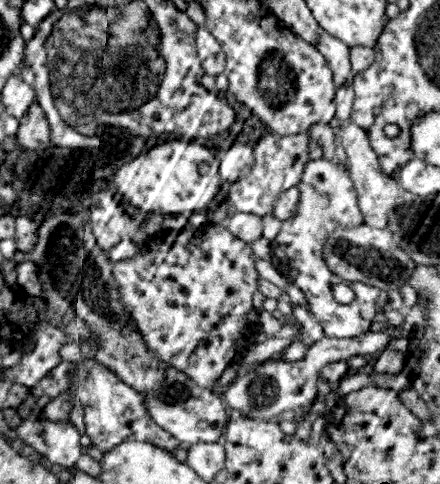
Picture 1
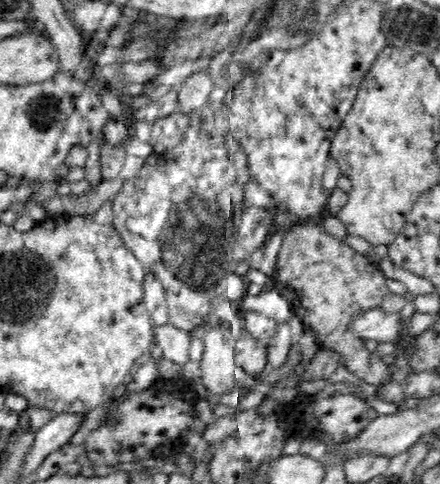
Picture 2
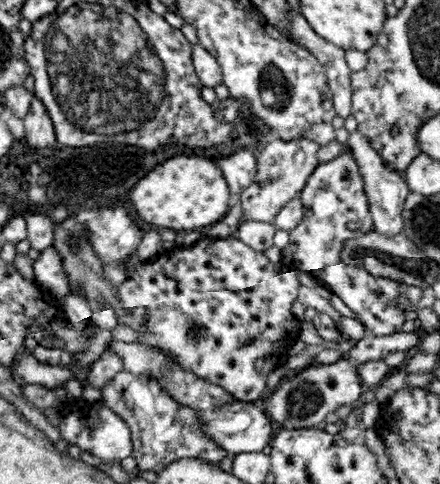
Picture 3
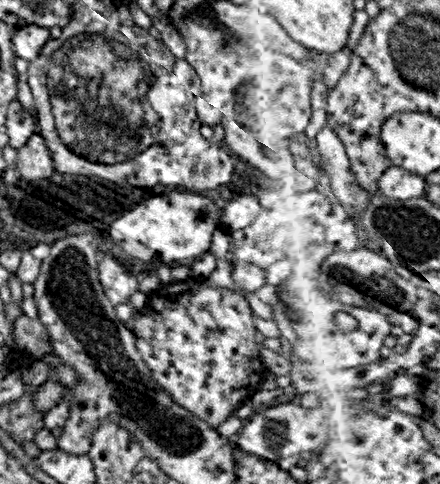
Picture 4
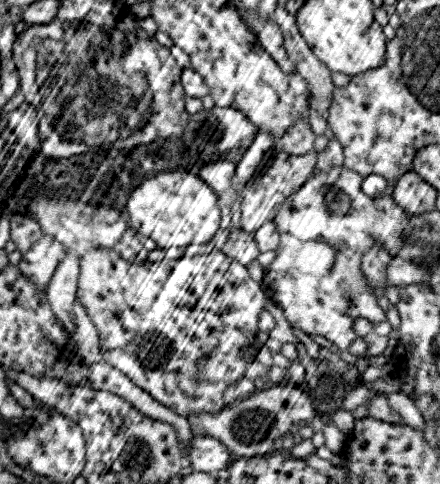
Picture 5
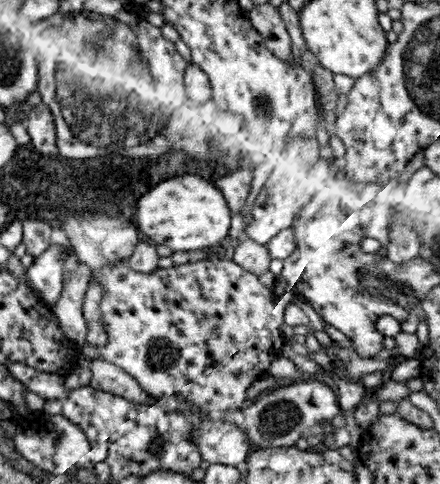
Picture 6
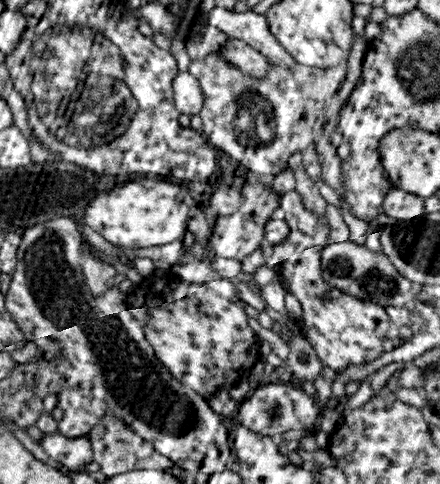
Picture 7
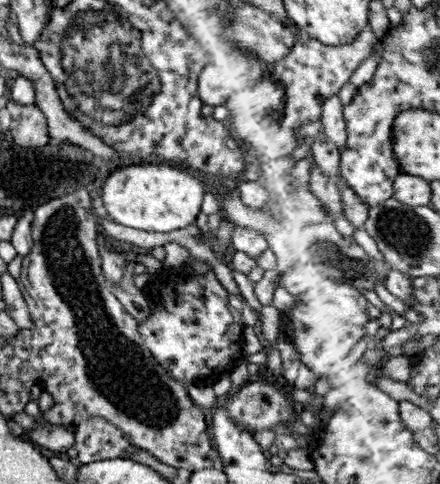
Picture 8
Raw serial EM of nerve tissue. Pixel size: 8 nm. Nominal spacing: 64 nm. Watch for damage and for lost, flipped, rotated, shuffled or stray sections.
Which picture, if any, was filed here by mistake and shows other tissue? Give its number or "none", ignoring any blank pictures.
2

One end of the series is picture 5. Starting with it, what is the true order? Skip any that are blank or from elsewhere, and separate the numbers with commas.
5, 6, 3, 1, 4, 7, 8

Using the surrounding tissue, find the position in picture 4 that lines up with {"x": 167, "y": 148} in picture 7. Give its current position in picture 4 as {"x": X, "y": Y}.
{"x": 189, "y": 161}

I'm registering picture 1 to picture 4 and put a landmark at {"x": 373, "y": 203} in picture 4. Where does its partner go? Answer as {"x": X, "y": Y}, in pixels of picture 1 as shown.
{"x": 394, "y": 197}

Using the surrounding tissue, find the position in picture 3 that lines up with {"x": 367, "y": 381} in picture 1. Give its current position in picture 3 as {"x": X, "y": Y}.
{"x": 409, "y": 379}

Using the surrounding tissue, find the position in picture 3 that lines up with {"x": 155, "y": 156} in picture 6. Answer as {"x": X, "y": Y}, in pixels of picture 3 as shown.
{"x": 153, "y": 138}

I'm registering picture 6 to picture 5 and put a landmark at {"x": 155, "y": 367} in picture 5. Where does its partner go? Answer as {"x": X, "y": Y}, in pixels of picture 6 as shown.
{"x": 163, "y": 371}

